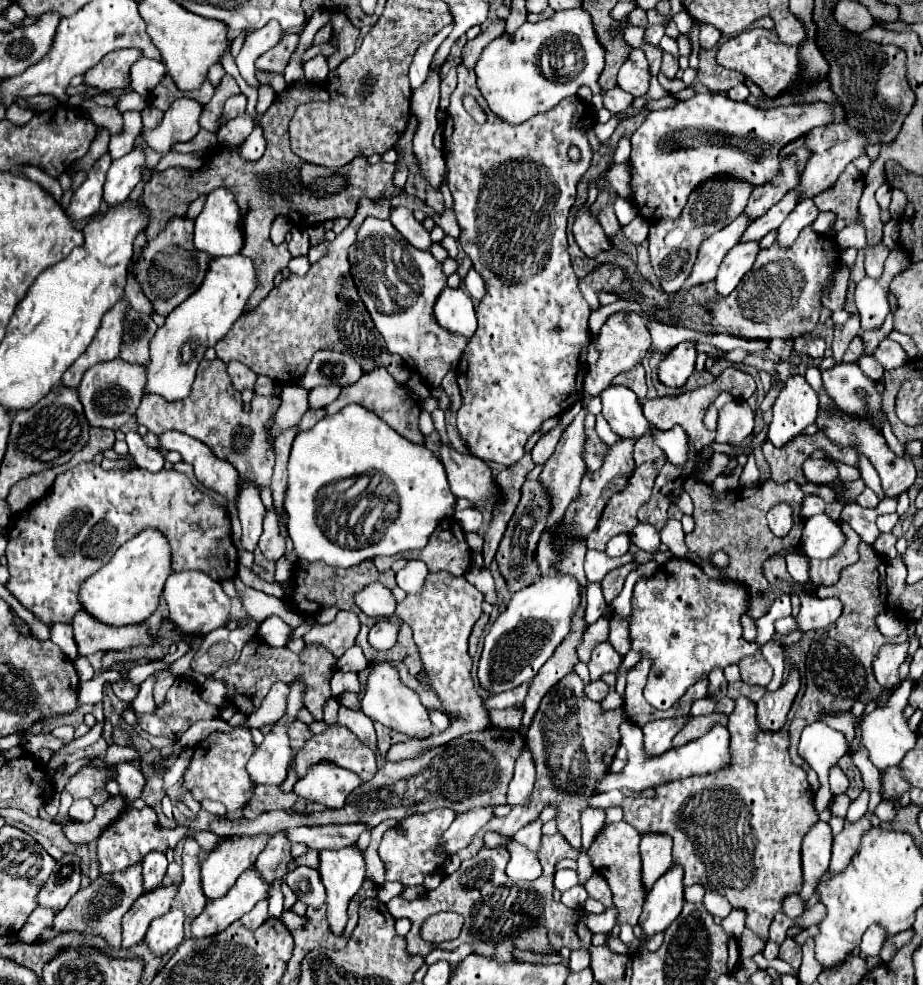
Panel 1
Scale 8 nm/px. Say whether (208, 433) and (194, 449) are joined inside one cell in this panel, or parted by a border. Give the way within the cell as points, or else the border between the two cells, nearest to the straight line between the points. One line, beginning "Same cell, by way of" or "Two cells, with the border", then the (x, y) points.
Two cells, with the border (160, 435), (167, 431), (183, 432), (207, 444), (219, 459), (227, 460), (233, 466)

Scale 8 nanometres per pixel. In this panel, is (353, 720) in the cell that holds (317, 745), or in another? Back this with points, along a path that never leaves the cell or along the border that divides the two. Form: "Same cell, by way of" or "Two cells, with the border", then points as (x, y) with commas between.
Two cells, with the border (339, 704), (337, 723), (351, 730), (373, 752), (376, 751)

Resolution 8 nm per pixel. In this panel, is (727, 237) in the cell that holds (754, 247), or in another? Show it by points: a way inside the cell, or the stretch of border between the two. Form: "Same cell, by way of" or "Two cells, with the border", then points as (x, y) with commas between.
Two cells, with the border (715, 281), (719, 265), (722, 264), (728, 252), (741, 241)

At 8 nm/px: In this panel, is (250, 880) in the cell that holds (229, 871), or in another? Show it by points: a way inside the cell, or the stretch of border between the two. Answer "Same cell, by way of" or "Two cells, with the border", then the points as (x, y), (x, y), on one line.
Two cells, with the border (210, 899), (217, 900), (225, 896), (230, 891), (230, 888), (234, 887), (242, 872), (255, 865)

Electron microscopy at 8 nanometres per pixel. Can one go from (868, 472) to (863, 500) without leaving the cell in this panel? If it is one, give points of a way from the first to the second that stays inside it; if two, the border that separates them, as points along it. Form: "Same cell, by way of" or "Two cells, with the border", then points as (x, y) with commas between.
Two cells, with the border (867, 487), (871, 488), (878, 495), (878, 498), (880, 500)

